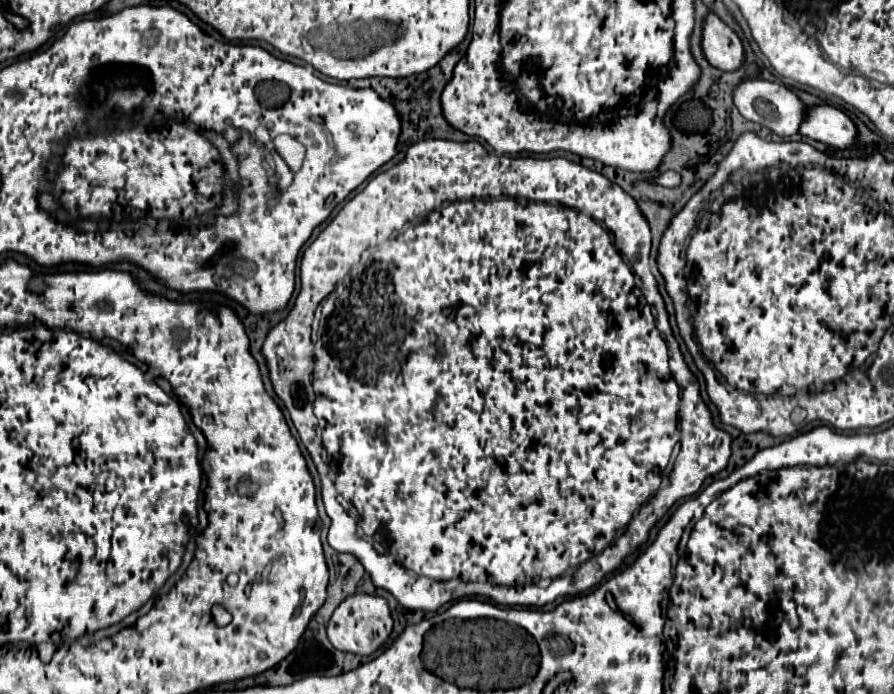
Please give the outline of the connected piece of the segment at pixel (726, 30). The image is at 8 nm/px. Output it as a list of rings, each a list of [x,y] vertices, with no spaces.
[[[714,12],[704,18],[700,44],[706,60],[714,68],[736,70],[744,62],[744,48],[740,38]]]

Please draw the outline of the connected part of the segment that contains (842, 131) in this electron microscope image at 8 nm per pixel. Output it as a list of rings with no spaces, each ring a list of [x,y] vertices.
[[[830,104],[808,106],[800,124],[800,134],[834,148],[850,148],[858,138],[854,122],[842,110]]]

